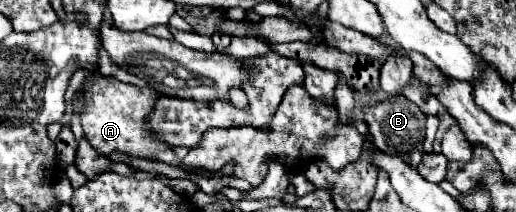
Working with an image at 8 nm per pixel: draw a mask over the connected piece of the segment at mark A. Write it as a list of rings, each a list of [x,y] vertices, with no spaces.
[[[94,76],[94,80],[84,86],[84,90],[86,90],[86,110],[82,114],[82,128],[84,128],[88,142],[96,148],[96,152],[100,152],[102,156],[112,154],[112,152],[122,152],[122,154],[136,156],[136,158],[150,158],[152,156],[158,162],[166,162],[170,166],[180,166],[172,146],[164,144],[150,128],[146,128],[148,116],[154,112],[156,102],[158,102],[158,94],[154,90],[138,88],[138,86],[132,86],[132,84],[124,84],[116,78],[102,78],[102,76]]]

